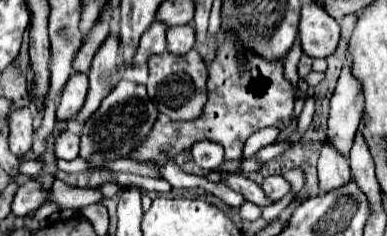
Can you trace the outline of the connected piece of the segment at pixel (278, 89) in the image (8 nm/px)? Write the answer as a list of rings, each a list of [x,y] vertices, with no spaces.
[[[221,35],[219,51],[209,67],[207,83],[209,99],[195,121],[161,123],[159,119],[153,125],[151,135],[147,135],[135,151],[127,153],[127,159],[153,159],[155,155],[165,153],[165,147],[173,145],[173,139],[211,139],[225,147],[227,161],[241,161],[241,149],[255,131],[265,129],[271,123],[291,123],[293,119],[293,87],[283,77],[283,63],[269,63],[257,55],[249,55],[249,51],[243,51],[233,39]]]

